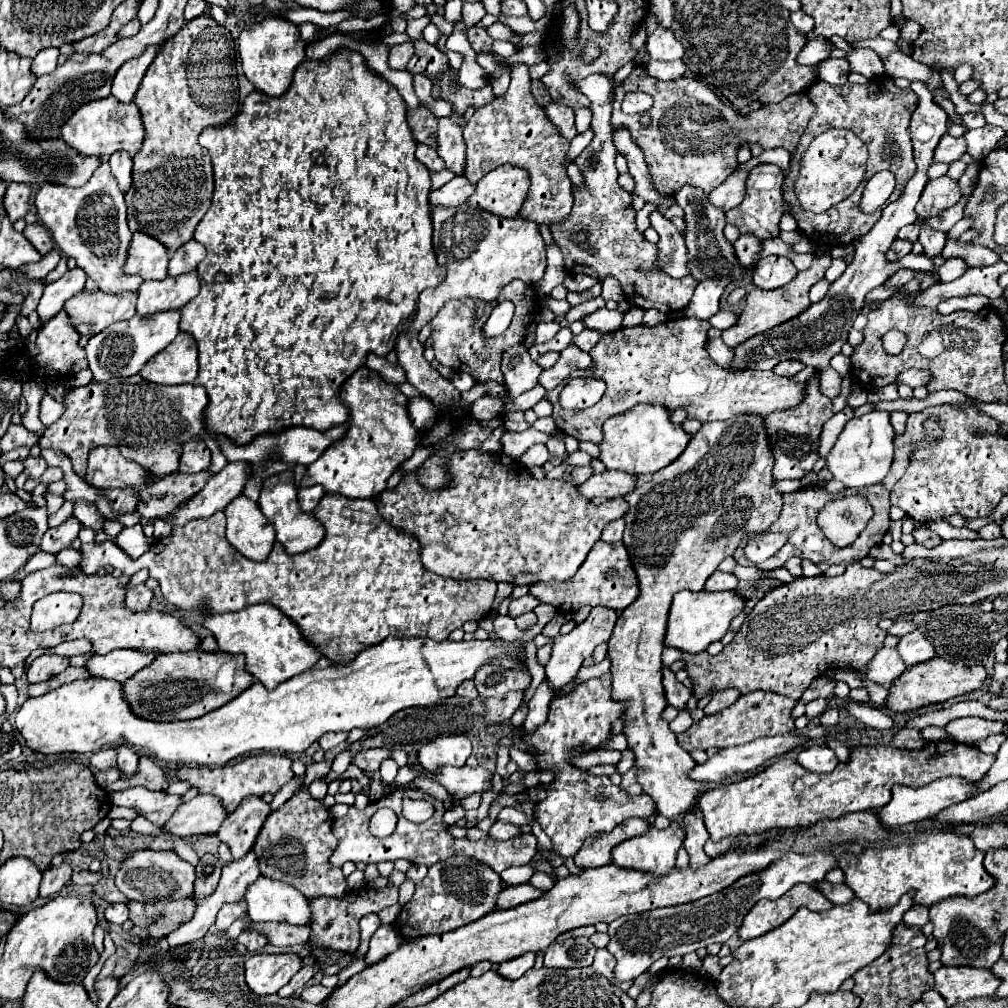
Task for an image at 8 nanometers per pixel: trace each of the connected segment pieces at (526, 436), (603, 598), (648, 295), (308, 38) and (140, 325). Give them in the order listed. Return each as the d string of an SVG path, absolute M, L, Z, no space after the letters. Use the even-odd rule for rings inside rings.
M529 428L525 432L505 432L505 436L503 436L503 452L507 456L519 458L529 446L545 444L549 438L551 438L551 434L537 432L535 428Z
M597 540L591 548L587 560L581 564L577 574L565 582L537 582L529 586L529 594L533 594L537 600L555 606L559 612L577 612L581 606L609 606L617 612L627 608L639 594L639 584L635 570L631 566L629 554L623 546L623 542L607 544L603 540Z
M591 74L585 80L573 82L573 85L591 100L591 104L589 104L589 110L593 112L591 130L595 136L593 136L591 144L575 158L577 166L583 172L585 188L573 190L575 204L569 214L569 220L565 224L551 226L555 244L563 252L565 268L571 274L587 274L597 280L601 280L605 276L617 278L623 286L627 300L633 306L639 306L643 310L655 308L663 314L679 312L689 304L697 282L689 276L674 279L655 268L657 246L647 242L645 236L637 232L635 210L629 208L631 194L625 192L623 188L619 188L619 184L617 184L619 172L615 166L615 156L619 152L613 146L613 126L609 122L611 120L611 102L613 102L613 76ZM577 234L585 234L587 244L595 252L589 252L589 250L583 250L581 246L577 246L577 242L573 240L573 236L577 236Z
M311 22L299 24L299 32L301 32L301 38L303 38L307 44L321 40L321 28L315 26L315 24L311 24Z
M165 310L161 314L153 314L153 318L141 318L135 314L131 320L117 322L101 334L91 336L91 340L85 346L87 360L89 360L89 370L93 372L93 378L97 382L109 380L109 378L123 378L123 376L133 376L137 374L157 352L167 348L173 338L179 332L179 310Z

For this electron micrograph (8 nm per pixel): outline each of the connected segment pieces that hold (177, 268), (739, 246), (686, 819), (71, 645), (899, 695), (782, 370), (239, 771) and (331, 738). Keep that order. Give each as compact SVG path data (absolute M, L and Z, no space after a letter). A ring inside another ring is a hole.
M189 240L185 246L177 248L171 254L169 276L179 276L189 270L195 270L203 258L205 258L205 248L197 240Z
M741 234L733 244L739 264L741 266L753 266L755 260L759 258L761 246L763 246L763 242L757 242L757 238L753 238L753 234Z
M701 812L683 816L683 826L685 826L685 842L683 842L683 846L685 846L685 850L687 850L689 858L691 858L689 868L699 868L699 866L709 864L711 858L703 852L703 844L709 838L709 834L705 830Z
M71 640L71 642L63 642L63 644L47 650L47 654L59 654L59 656L77 656L77 654L85 654L85 652L93 652L93 648L87 640Z
M931 658L929 662L919 662L917 666L907 668L905 674L901 674L901 678L897 678L897 682L891 684L885 706L893 712L907 712L913 708L921 708L925 704L943 702L981 688L985 678L987 678L987 672L983 666L965 666L965 664L947 662L943 658Z
M785 360L785 362L779 362L775 368L773 368L773 372L775 374L779 374L779 376L793 376L793 374L797 374L799 370L803 370L805 366L801 364L801 362L797 362L797 360Z
M257 754L257 756L249 756L237 764L227 764L227 766L217 766L217 768L209 768L209 766L181 766L177 772L177 778L187 780L191 786L199 788L199 794L213 794L219 796L223 806L233 812L239 802L251 794L255 796L263 796L265 792L279 792L281 786L285 786L287 782L291 782L295 778L293 770L291 770L291 758L283 756L283 754Z
M327 734L327 736L323 736L321 740L319 740L319 746L321 746L321 750L333 750L333 748L337 748L339 744L343 744L345 742L345 738L347 738L347 734Z

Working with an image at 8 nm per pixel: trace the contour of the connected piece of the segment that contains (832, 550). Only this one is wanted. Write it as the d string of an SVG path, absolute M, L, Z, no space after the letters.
M897 448L897 450L895 450L895 456L893 456L893 466L891 466L887 478L885 478L883 482L875 484L875 486L869 486L869 488L861 490L861 496L865 496L865 498L869 500L869 504L873 506L875 514L873 514L873 518L869 520L867 528L859 534L859 538L857 538L851 546L847 546L847 548L837 548L837 546L833 546L833 544L823 536L823 532L821 532L819 526L817 526L817 514L819 514L819 510L831 500L829 494L823 490L823 486L811 486L811 488L805 488L805 490L795 490L795 492L791 492L791 494L783 494L783 510L781 510L781 516L779 516L779 520L769 528L769 532L787 532L787 542L785 542L785 546L783 546L777 554L773 554L767 562L761 562L761 564L757 564L757 566L759 566L761 570L775 570L775 568L781 568L791 556L799 556L799 558L811 560L813 564L819 566L821 572L825 572L831 564L849 566L849 564L861 560L863 556L867 556L869 548L875 546L875 544L879 544L879 542L883 540L883 536L887 534L887 530L889 530L889 524L891 524L891 516L889 516L891 508L890 492L895 483L901 478L901 474L905 472L907 464L909 464L909 452L911 452L909 448Z

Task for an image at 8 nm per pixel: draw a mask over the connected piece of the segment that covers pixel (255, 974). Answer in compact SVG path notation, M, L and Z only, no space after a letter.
M255 954L245 960L247 986L259 994L275 994L299 970L303 962L297 954Z

